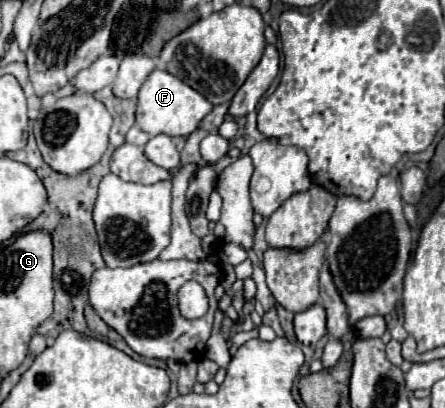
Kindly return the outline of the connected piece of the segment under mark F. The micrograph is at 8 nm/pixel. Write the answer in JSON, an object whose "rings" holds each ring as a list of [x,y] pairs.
{"rings":[[[155,69],[147,81],[143,83],[141,91],[139,91],[139,103],[137,103],[137,125],[153,135],[165,133],[171,137],[187,137],[191,135],[199,123],[203,121],[203,117],[213,109],[213,105],[195,89],[191,89],[187,83],[183,83],[181,79],[177,79],[175,75]]]}

